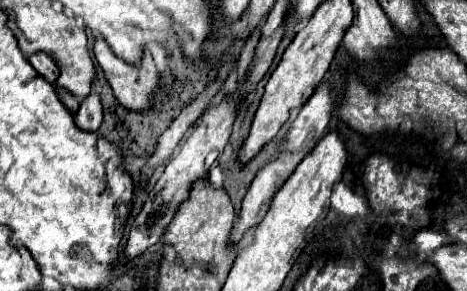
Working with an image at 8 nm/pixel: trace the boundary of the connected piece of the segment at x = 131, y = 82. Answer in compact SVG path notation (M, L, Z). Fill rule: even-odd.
M96 39L94 57L100 63L116 99L134 111L146 111L152 95L158 91L158 69L148 49L138 65L116 57L104 39Z

